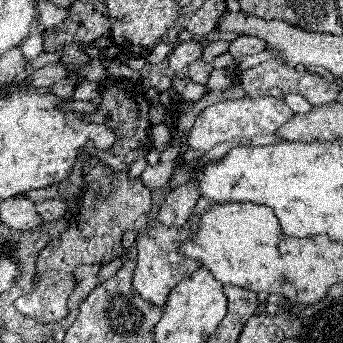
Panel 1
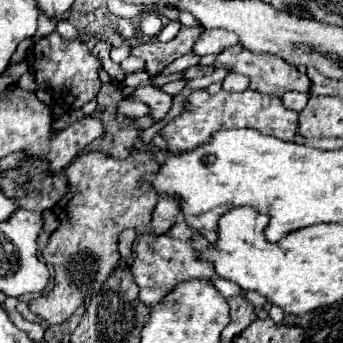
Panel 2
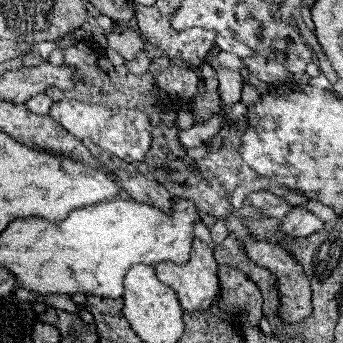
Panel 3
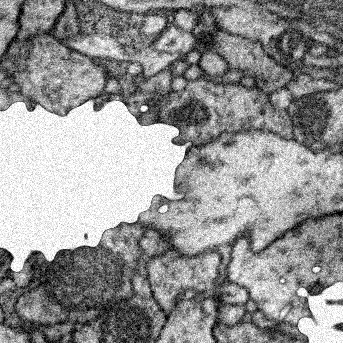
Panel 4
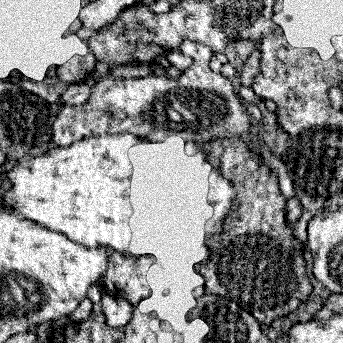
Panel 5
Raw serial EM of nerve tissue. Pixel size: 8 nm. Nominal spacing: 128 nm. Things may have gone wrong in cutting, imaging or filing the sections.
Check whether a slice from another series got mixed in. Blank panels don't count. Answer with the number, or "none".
none

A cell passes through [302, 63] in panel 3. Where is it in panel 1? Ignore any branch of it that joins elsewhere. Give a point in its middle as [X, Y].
[83, 24]

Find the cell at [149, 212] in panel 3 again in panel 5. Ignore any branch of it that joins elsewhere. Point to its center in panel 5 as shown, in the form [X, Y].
[8, 272]

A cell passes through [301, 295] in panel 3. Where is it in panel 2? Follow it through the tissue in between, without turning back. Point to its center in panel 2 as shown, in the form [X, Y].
[103, 198]

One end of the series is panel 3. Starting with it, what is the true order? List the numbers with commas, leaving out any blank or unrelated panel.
3, 1, 2, 4, 5

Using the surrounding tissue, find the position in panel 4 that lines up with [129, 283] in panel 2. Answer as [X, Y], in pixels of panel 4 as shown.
[142, 290]

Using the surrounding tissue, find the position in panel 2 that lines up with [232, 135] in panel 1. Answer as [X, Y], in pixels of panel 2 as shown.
[236, 132]

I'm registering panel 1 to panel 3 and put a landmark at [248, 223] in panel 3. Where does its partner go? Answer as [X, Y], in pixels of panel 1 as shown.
[96, 222]

